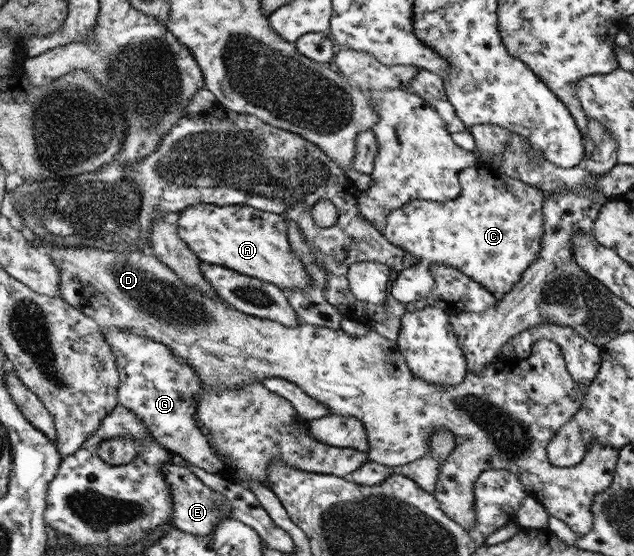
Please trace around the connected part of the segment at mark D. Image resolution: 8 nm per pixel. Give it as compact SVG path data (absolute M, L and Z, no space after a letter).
M24 227L19 231L27 235L31 246L45 251L54 266L58 267L61 274L59 289L64 302L80 308L86 316L94 318L101 329L120 329L122 333L132 332L148 337L166 345L174 357L180 357L180 361L191 365L202 385L196 394L198 404L205 400L204 397L214 387L240 389L242 385L252 385L254 381L264 381L270 376L284 377L305 390L310 397L325 404L330 415L352 416L362 422L367 436L369 461L388 467L406 465L428 456L431 434L445 426L455 435L455 447L439 468L432 493L440 509L446 516L453 517L462 528L473 530L477 524L474 488L481 472L504 469L519 477L528 495L542 504L549 516L563 520L572 532L582 536L593 530L593 503L597 494L605 491L613 480L618 450L594 441L580 464L564 468L550 462L549 443L581 410L586 392L590 389L573 380L562 349L551 340L536 342L532 359L517 361L515 358L499 358L485 364L479 373L468 368L464 384L428 384L426 380L418 378L406 364L397 342L381 336L373 329L357 338L345 334L341 329L333 330L302 322L298 323L297 328L288 328L278 321L260 319L238 309L231 309L196 287L187 287L177 273L156 254L146 255L142 251L119 253L106 249L53 245L50 241L32 236Z

